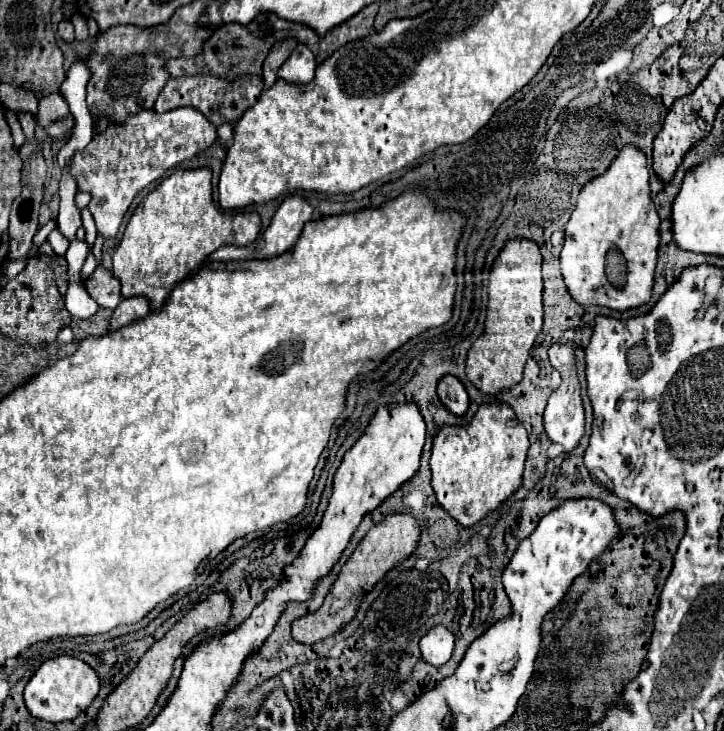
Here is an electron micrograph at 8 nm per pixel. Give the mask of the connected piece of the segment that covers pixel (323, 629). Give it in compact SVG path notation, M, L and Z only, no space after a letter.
M390 514L380 524L376 524L366 534L366 538L358 544L352 558L346 562L336 584L332 586L330 594L326 596L322 608L316 610L314 614L308 614L308 616L292 622L292 638L300 640L302 644L316 644L316 642L340 632L356 616L356 612L360 608L360 600L362 600L360 596L370 592L386 576L388 570L396 568L410 554L416 552L416 548L420 544L420 534L422 534L420 524L416 522L416 518L412 518L408 514Z

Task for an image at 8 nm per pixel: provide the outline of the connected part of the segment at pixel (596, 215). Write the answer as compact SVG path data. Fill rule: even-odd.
M626 146L602 176L592 178L582 188L582 192L578 196L578 206L566 224L566 240L564 240L564 248L560 252L560 266L562 266L562 276L566 282L566 288L568 288L570 296L582 306L606 306L606 308L620 310L620 312L630 310L630 308L638 308L652 298L658 248L660 248L660 218L658 218L658 212L656 212L654 202L650 198L646 156L636 146ZM612 248L620 250L628 262L626 284L622 288L612 286L608 282L608 278L604 276L606 254Z

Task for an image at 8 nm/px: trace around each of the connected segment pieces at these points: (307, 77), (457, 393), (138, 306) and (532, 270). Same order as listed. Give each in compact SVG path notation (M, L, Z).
M298 44L292 56L280 68L278 76L294 84L308 84L314 78L314 70L316 70L314 54L304 44Z
M444 376L438 384L438 396L442 404L454 414L454 416L464 416L468 410L468 392L464 384L456 376Z
M144 296L124 298L110 316L110 328L122 328L130 322L144 318L148 312L150 312L150 306L148 306L148 300L144 300Z
M510 240L496 258L488 286L488 316L484 334L466 358L466 376L482 394L498 394L522 380L524 366L542 330L542 254L532 240Z

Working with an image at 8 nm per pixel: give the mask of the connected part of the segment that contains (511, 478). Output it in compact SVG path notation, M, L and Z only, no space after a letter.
M504 402L496 404L482 404L468 426L452 430L452 426L444 426L434 438L432 456L430 456L430 470L432 470L432 488L440 506L464 528L472 528L490 512L494 512L504 500L508 500L520 486L522 486L522 472L524 460L528 452L528 434L524 426L516 420L516 414Z

